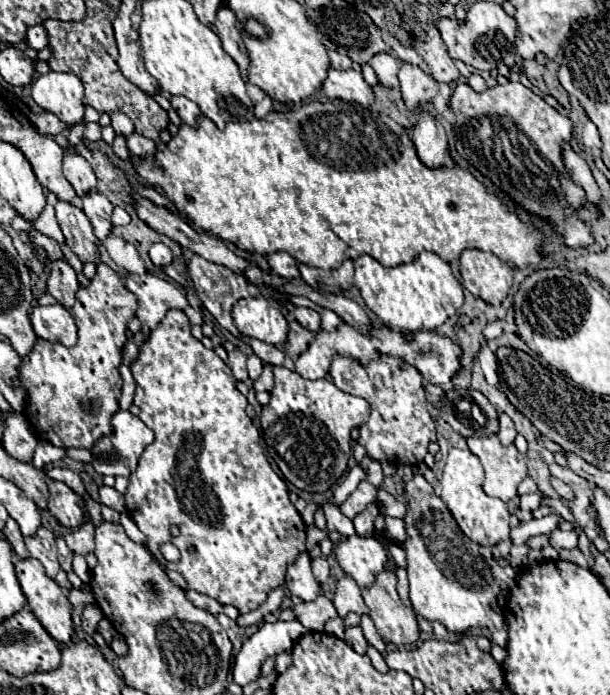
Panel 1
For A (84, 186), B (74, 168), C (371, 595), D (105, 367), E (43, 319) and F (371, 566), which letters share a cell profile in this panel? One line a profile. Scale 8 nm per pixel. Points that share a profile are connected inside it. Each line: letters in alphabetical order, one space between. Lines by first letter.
A B
C
D
E
F

